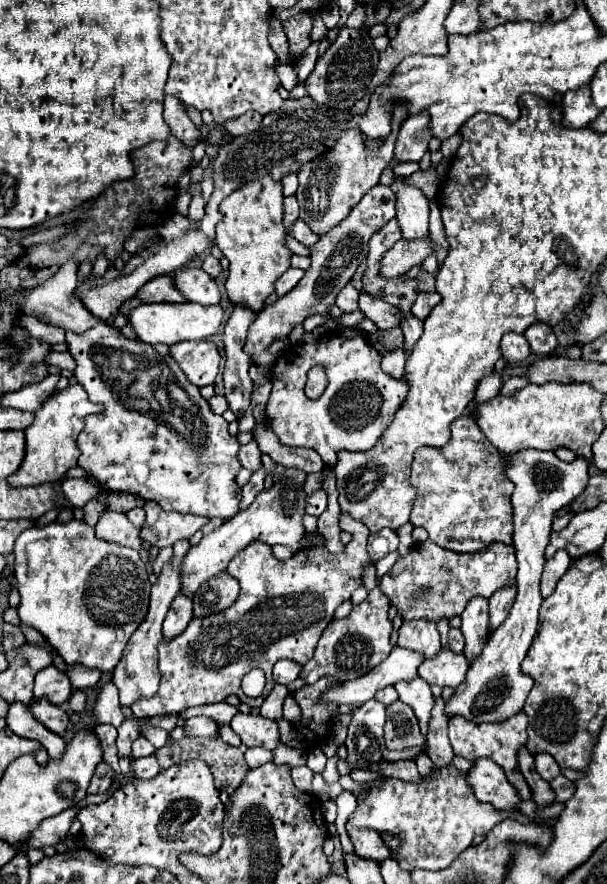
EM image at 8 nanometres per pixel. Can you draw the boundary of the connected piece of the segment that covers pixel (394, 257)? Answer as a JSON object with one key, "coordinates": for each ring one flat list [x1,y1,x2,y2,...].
{"coordinates":[[426,237,426,241,406,241,400,239,382,259,382,275,396,277,404,275,412,265,420,265,426,259,426,253,434,251,434,243]]}

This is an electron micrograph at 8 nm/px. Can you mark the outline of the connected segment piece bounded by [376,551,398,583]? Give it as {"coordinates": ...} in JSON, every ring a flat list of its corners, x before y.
{"coordinates":[[398,551,388,553,384,559,380,559,380,561,376,563,376,579,378,579,378,583,380,583,380,579,390,571,390,567,396,563,396,559,398,559]]}

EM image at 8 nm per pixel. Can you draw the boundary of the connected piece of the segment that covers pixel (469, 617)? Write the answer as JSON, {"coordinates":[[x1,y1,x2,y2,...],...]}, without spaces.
{"coordinates":[[474,597,466,609,462,611,462,635,466,639,464,645,464,657,468,661,474,661,480,657,484,645,488,643,490,637,490,625,488,625,488,599,484,597]]}

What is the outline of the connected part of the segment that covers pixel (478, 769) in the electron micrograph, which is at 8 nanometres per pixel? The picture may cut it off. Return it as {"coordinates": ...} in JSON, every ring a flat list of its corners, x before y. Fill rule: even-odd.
{"coordinates":[[490,759,474,761,472,769,466,773,466,779,474,789,476,799,490,803,498,811,510,811,516,803,520,803,520,797,516,789,506,781,502,767,494,765]]}

